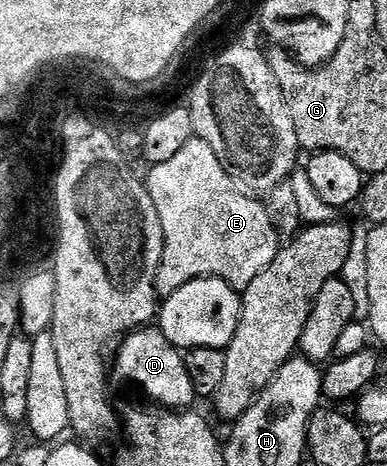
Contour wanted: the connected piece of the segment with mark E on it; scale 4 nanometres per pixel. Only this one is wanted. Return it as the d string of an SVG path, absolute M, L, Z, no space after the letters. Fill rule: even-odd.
M193 138L189 142L185 142L185 147L174 158L169 158L169 162L150 165L149 171L151 173L145 176L145 183L153 198L153 206L157 206L157 218L161 218L161 230L163 231L163 262L157 270L155 279L155 290L160 297L172 296L174 292L181 290L181 286L194 280L224 280L230 288L242 290L249 286L249 282L253 282L253 278L257 278L257 274L261 274L261 270L265 270L265 266L269 266L269 262L273 262L273 258L277 258L281 247L281 237L269 220L266 203L236 184L235 179L225 170L225 166L221 166L217 154L213 154L213 146L209 146L209 142Z

